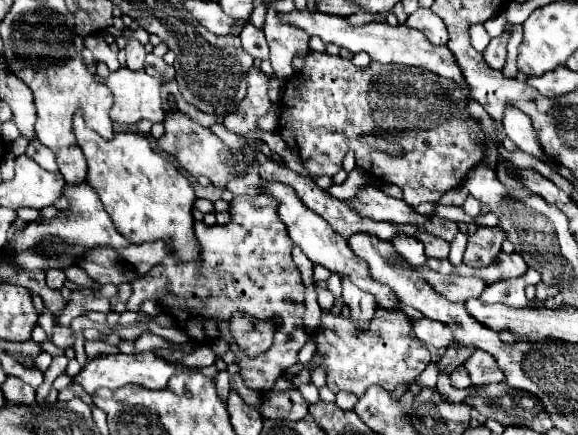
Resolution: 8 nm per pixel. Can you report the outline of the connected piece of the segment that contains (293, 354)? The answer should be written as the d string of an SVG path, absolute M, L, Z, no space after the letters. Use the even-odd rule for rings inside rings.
M239 196L231 202L233 220L225 226L205 226L203 222L195 224L195 234L203 244L201 262L177 262L173 256L153 266L145 276L137 278L131 298L127 300L127 310L141 310L145 300L157 302L163 310L175 312L177 308L185 310L193 318L213 320L221 326L221 338L229 344L229 350L235 354L235 364L247 388L255 392L271 390L275 380L285 374L287 368L299 364L299 350L309 340L301 316L303 316L303 284L301 274L291 258L293 242L287 234L285 224L277 214L277 200L271 196ZM233 312L247 312L263 322L273 322L277 326L273 344L267 352L257 358L245 356L239 346L227 334L227 320Z

